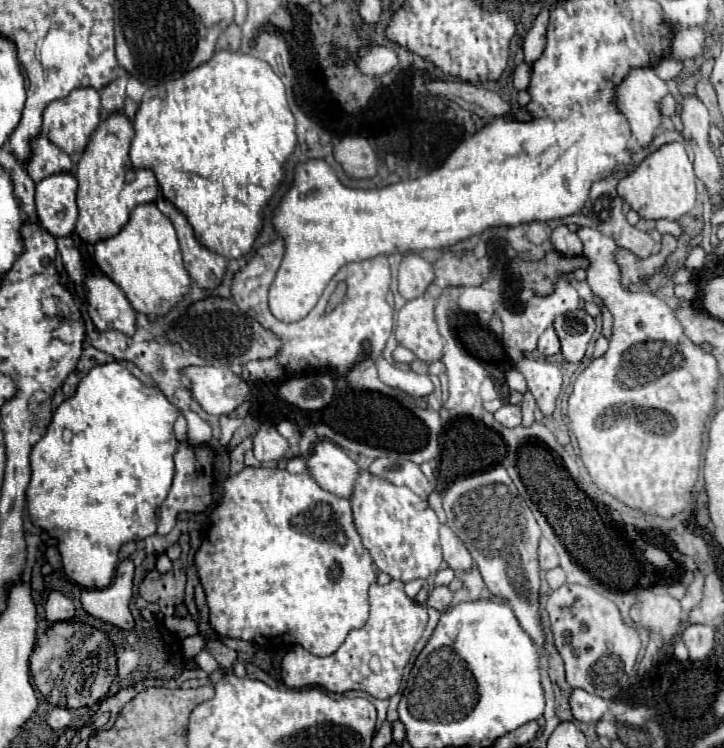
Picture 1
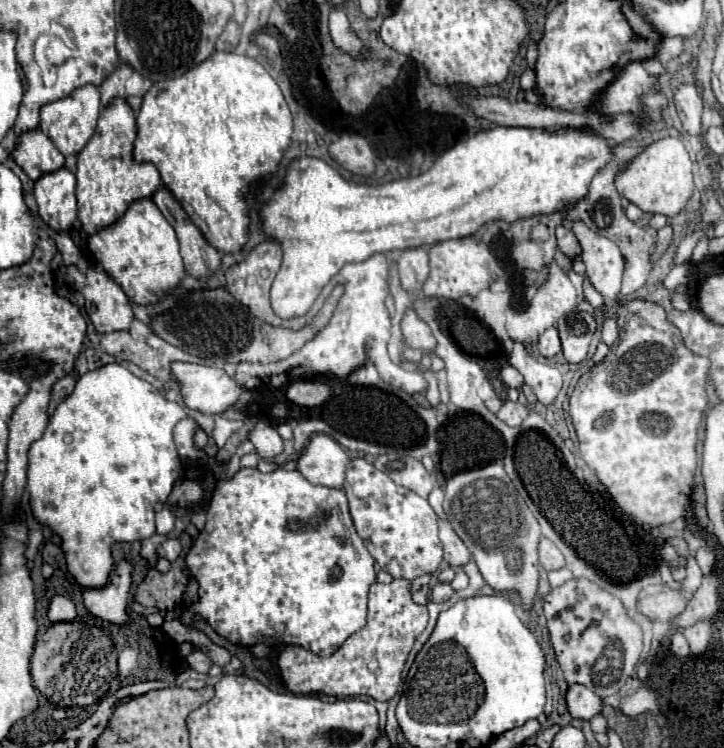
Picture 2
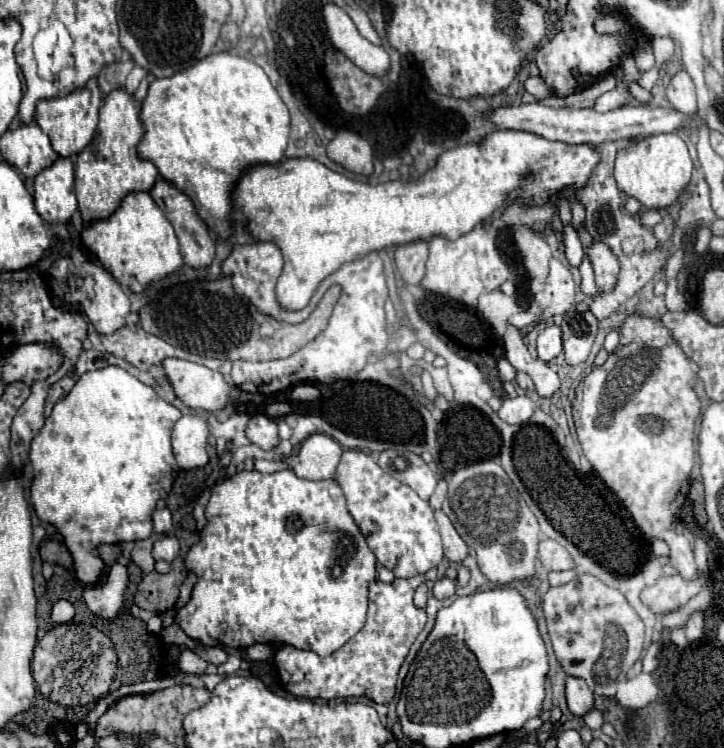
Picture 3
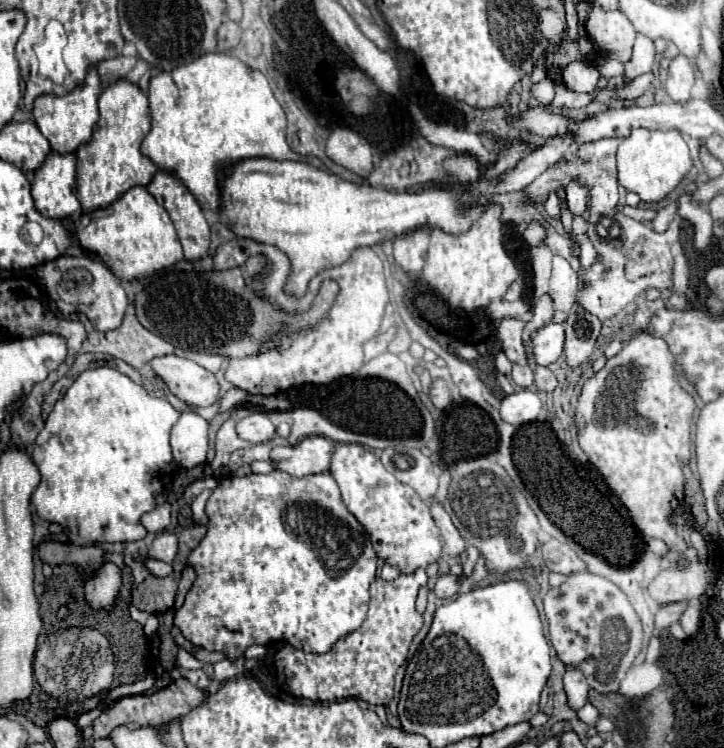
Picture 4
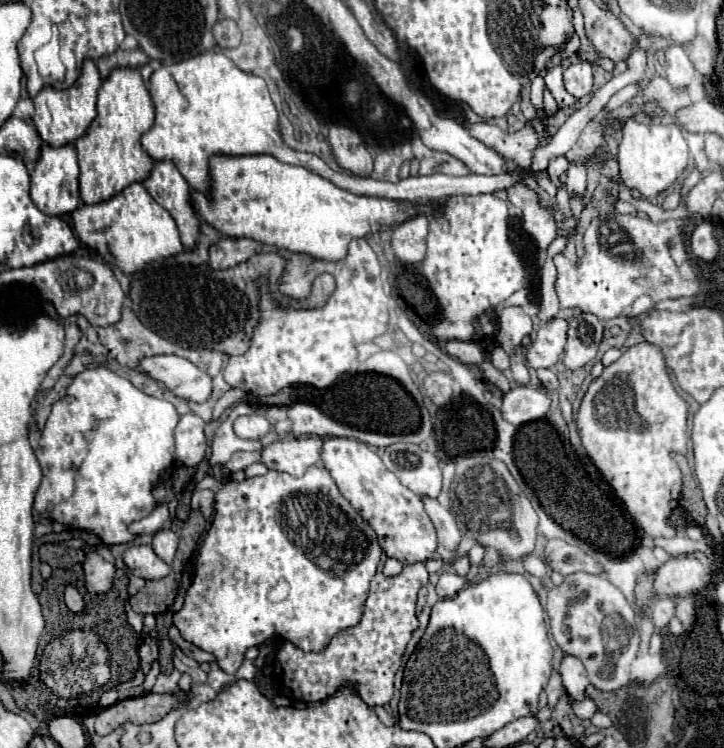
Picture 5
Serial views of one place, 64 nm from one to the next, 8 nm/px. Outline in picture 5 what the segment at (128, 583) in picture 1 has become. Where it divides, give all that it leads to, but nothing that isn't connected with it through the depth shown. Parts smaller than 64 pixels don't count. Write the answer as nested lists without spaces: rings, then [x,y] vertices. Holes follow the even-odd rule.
[[[86,550],[84,560],[84,576],[86,576],[86,588],[88,592],[104,594],[112,586],[112,576],[116,568],[112,562],[104,560],[96,550]]]

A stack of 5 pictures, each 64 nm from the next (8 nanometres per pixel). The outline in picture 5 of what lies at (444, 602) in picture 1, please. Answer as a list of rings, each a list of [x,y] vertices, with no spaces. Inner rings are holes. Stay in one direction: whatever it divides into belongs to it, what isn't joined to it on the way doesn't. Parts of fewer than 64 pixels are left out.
[[[442,574],[438,584],[436,584],[436,592],[440,598],[452,598],[462,586],[466,586],[466,580],[458,574]]]

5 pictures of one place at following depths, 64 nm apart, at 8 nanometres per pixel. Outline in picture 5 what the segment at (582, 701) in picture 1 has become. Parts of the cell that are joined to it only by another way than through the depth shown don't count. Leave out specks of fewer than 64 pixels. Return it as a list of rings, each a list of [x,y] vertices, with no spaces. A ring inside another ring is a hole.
[[[564,654],[562,664],[560,664],[560,674],[562,674],[562,684],[568,690],[568,696],[572,700],[582,700],[584,690],[588,686],[588,676],[580,658]]]

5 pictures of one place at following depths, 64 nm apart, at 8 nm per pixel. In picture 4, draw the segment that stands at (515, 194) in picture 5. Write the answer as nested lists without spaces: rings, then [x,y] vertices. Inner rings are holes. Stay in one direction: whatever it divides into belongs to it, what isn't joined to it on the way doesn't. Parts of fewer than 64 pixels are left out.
[[[532,220],[524,232],[524,240],[530,244],[530,246],[540,246],[544,244],[548,232],[546,232],[546,226],[540,224],[538,220]]]

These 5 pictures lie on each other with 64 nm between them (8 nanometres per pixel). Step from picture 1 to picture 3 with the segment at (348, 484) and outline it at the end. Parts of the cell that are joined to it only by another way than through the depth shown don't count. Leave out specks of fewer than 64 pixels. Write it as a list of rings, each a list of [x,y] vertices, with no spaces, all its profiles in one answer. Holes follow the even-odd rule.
[[[312,434],[302,442],[298,452],[282,456],[282,462],[290,470],[294,470],[298,478],[324,480],[324,478],[334,478],[340,454],[342,446],[334,442],[334,438],[326,434]]]

